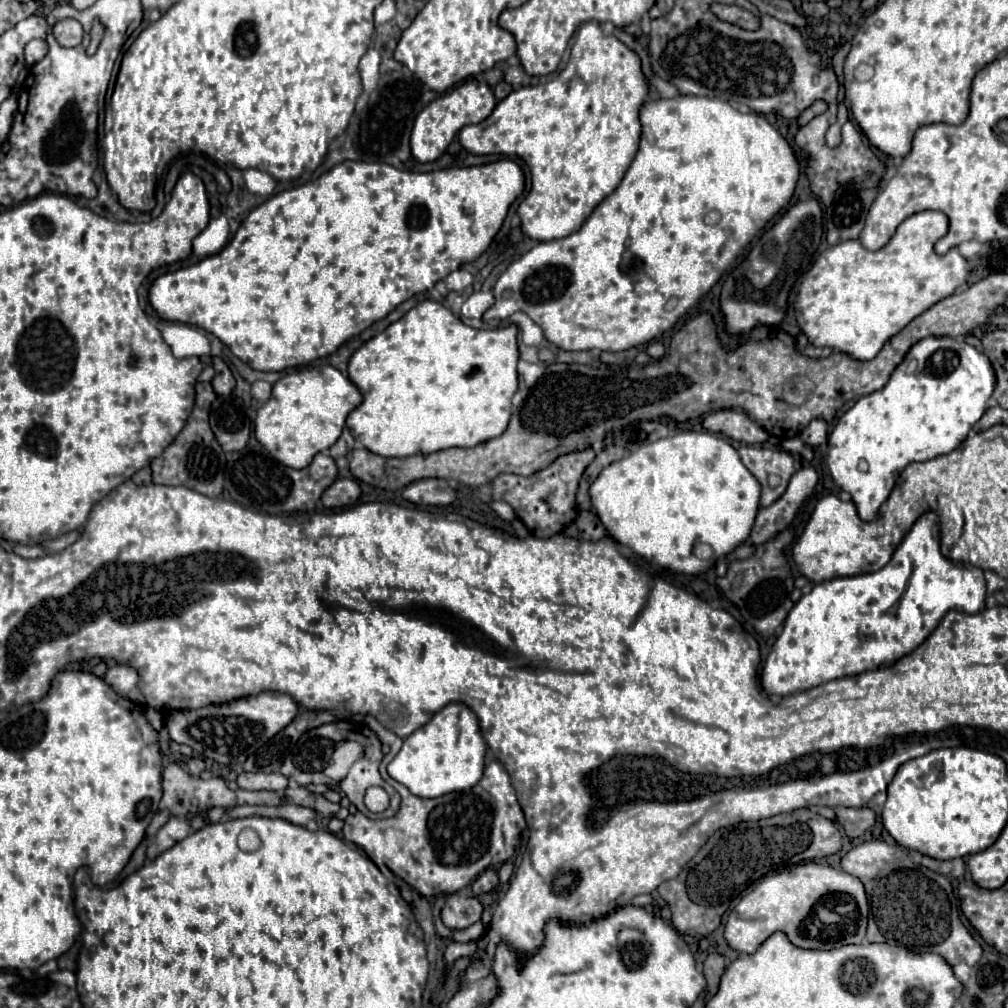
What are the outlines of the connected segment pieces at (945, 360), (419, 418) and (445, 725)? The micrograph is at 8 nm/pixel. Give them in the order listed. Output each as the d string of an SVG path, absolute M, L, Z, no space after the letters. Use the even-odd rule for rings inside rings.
M928 337L908 351L906 359L896 367L884 389L860 397L856 405L838 419L828 436L826 465L834 483L852 495L862 521L876 519L880 505L888 499L896 477L908 463L930 461L938 455L946 455L966 439L972 425L984 415L994 385L996 377L984 353L964 341L954 341L952 337ZM908 363L916 363L916 371L912 371Z
M426 299L422 303L418 303L416 307L412 307L402 319L398 319L396 323L392 323L386 331L378 333L376 337L372 337L368 343L364 343L350 359L348 363L348 377L354 381L354 385L360 389L360 393L364 395L364 401L360 407L356 407L350 415L348 415L348 429L352 433L352 437L356 441L360 441L366 449L370 449L376 455L382 457L410 457L416 453L428 455L428 453L436 453L436 451L444 451L444 449L452 449L452 447L476 447L488 439L496 439L500 437L500 433L504 433L510 413L512 413L512 397L518 391L518 329L516 325L504 327L504 329L492 329L492 331L484 331L484 329L474 329L468 327L460 321L460 317L456 317L448 307L444 307L438 301Z
M448 703L424 727L404 739L400 753L388 765L388 775L406 785L414 795L440 797L452 791L464 791L482 777L486 741L480 733L478 717L464 703Z

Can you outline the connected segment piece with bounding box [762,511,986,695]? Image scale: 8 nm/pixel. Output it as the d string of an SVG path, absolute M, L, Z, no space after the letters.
M924 513L904 541L894 551L890 563L874 573L864 573L856 577L838 577L818 583L808 595L804 595L788 613L784 629L778 635L766 663L762 669L762 689L772 695L790 695L816 687L820 683L850 677L856 673L878 669L880 665L890 665L900 657L912 653L916 645L922 645L940 623L946 611L956 609L964 613L980 613L986 607L986 579L978 567L958 565L948 561L940 553L940 527L938 515Z

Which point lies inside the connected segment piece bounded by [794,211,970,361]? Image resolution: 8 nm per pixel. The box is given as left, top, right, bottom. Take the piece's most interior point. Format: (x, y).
(855, 300)

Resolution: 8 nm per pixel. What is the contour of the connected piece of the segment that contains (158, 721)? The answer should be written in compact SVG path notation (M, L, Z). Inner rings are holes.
M146 708L144 711L146 717L148 717L148 720L150 721L150 724L156 731L160 731L161 728L164 727L164 715L161 714L160 711L154 709L154 708Z

